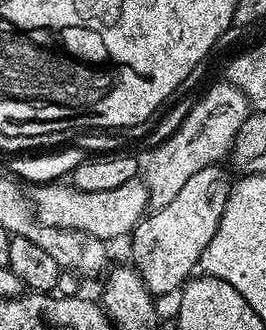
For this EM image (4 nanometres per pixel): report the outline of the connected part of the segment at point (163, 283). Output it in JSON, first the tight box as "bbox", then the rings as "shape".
{"bbox":[130,166,233,297],"shape":[[[220,166],[198,170],[178,195],[166,206],[149,211],[130,233],[131,263],[153,297],[168,296],[172,291],[173,295],[197,271],[202,254],[210,246],[210,238],[218,230],[233,185]]]}

